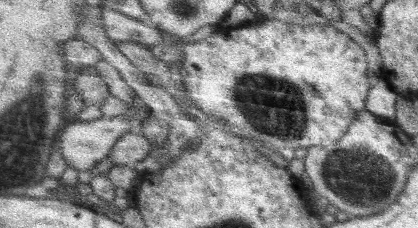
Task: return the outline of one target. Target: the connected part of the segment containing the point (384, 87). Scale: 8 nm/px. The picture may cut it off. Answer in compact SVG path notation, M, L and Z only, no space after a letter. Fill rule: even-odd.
M381 77L370 92L367 109L385 121L395 122L398 115L398 99L400 94L385 78Z

